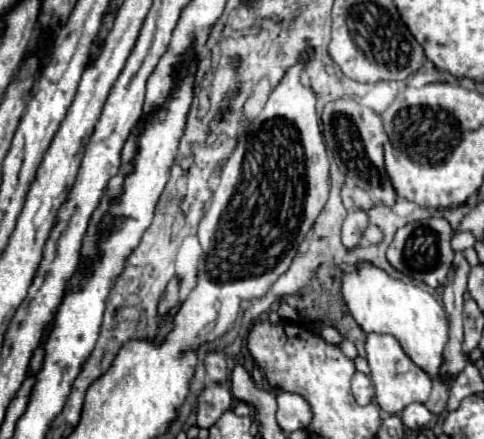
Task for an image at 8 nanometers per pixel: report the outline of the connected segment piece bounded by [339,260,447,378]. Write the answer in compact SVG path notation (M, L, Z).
M369 260L357 262L355 270L343 272L341 278L343 300L355 318L355 322L369 334L391 334L399 340L407 356L423 368L431 378L439 376L439 366L443 362L443 346L447 342L447 314L443 306L427 290L417 284L407 284L393 278L383 268L375 266Z

